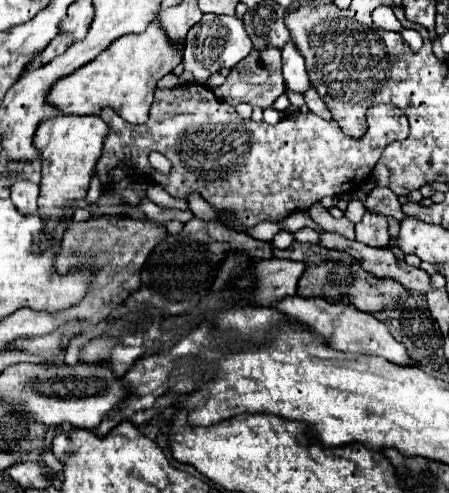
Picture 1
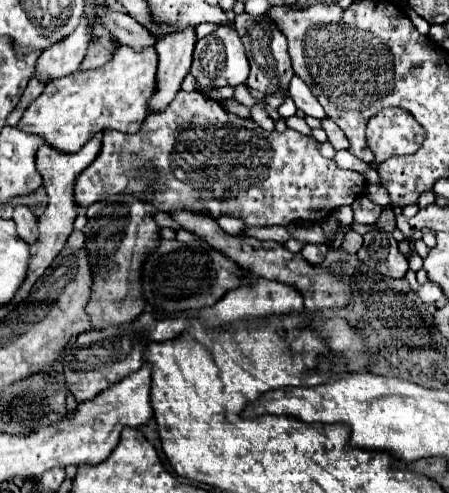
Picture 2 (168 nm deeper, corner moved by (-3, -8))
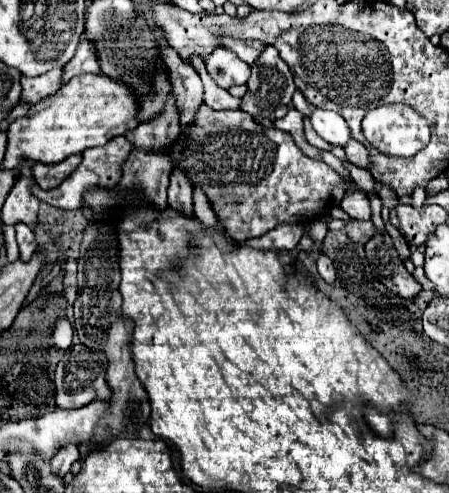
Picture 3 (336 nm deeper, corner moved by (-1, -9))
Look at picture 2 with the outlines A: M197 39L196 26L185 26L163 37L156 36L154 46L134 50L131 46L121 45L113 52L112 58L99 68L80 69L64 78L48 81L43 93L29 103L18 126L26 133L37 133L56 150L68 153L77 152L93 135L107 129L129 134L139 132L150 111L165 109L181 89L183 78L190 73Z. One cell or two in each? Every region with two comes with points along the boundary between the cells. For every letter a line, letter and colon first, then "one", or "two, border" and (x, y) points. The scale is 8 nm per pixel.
A: two, border (154, 46), (157, 55), (157, 90), (149, 100), (150, 110)

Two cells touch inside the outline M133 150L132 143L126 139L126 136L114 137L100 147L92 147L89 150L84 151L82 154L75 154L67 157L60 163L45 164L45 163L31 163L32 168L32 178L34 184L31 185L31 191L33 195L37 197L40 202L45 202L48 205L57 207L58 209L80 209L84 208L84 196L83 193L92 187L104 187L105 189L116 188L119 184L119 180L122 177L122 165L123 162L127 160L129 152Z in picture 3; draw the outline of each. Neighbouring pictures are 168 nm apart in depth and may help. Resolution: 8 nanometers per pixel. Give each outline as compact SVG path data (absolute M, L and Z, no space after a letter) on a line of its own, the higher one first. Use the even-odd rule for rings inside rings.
M126 136L114 137L111 141L106 143L106 145L92 147L91 149L84 151L84 153L82 153L81 163L79 167L77 167L77 170L74 171L68 179L65 179L59 187L56 187L56 189L44 190L38 185L32 184L31 191L40 202L45 202L58 209L83 209L83 193L85 193L87 189L96 186L104 187L105 189L116 188L116 185L119 184L119 180L121 180L122 177L123 162L127 160L131 150L133 150L132 143L126 139Z
M75 154L67 157L60 163L45 164L32 162L31 168L34 184L44 190L56 189L77 170L81 160L82 154Z

